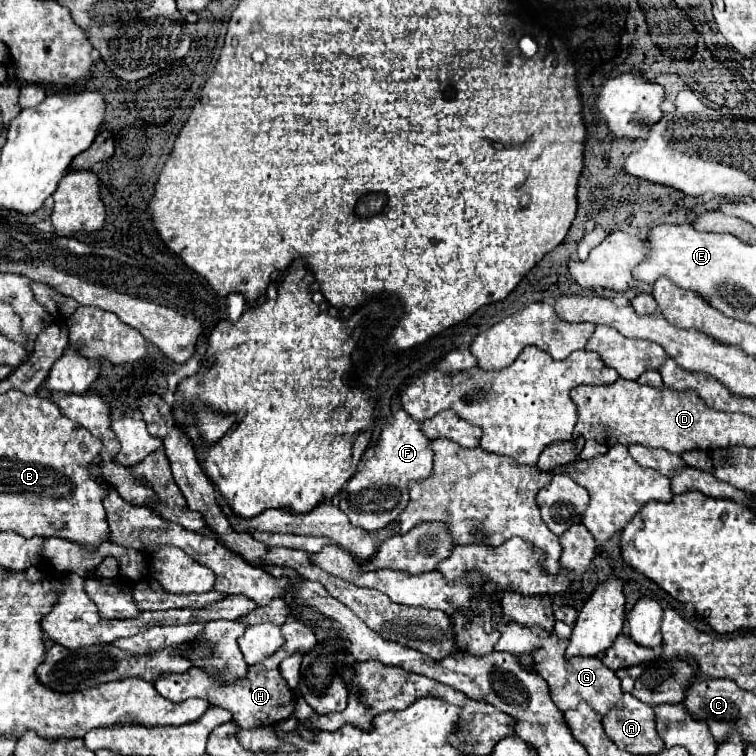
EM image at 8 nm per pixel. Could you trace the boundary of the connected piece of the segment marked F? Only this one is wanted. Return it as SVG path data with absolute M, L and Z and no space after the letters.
M396 411L384 425L374 455L366 467L358 471L340 491L340 509L348 515L350 523L366 531L378 531L396 521L400 511L408 505L408 483L424 481L432 475L432 449L430 439L422 433L420 421L406 411Z

